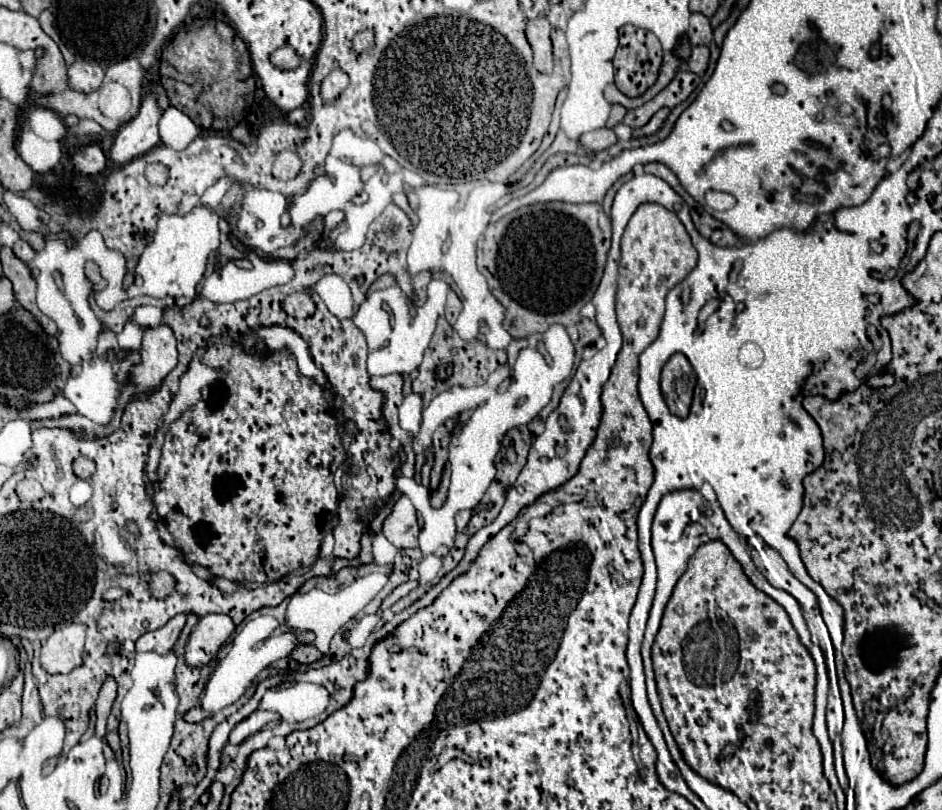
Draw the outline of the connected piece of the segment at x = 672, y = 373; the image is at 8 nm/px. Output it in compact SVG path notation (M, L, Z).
M674 354L662 368L662 394L670 412L686 418L696 386L696 372L684 354Z

